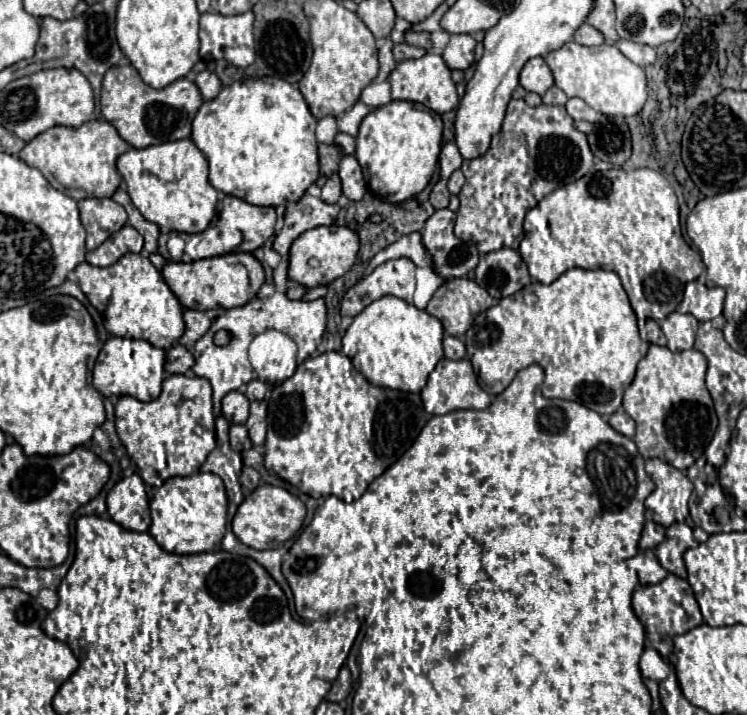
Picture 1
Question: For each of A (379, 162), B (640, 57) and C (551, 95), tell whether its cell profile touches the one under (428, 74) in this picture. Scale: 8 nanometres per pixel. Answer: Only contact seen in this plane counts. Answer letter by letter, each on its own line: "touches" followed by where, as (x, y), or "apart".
A: touches (420, 105)
B: apart
C: apart

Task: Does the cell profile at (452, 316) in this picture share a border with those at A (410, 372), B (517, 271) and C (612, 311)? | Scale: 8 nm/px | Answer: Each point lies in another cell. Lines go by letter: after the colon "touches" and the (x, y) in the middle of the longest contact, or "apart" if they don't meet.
A: touches (437, 320)
B: touches (485, 290)
C: touches (476, 316)

